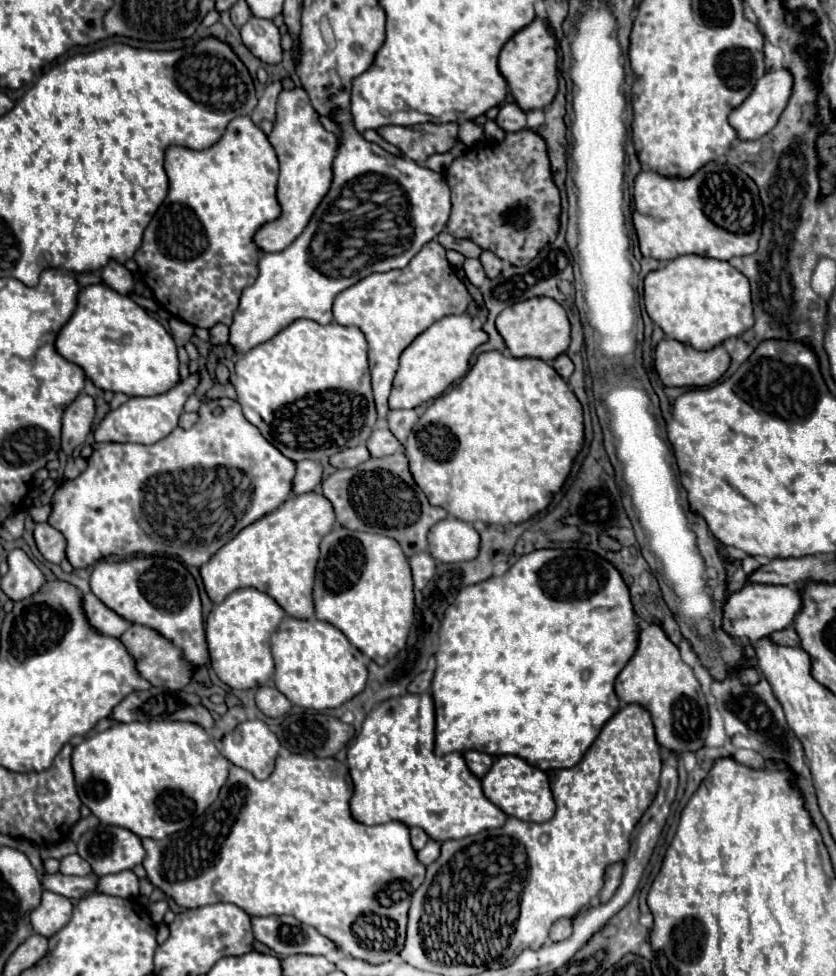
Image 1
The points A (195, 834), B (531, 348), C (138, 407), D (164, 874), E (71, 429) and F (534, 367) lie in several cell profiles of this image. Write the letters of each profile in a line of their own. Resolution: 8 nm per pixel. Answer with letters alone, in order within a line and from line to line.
A D
B
C
E
F

